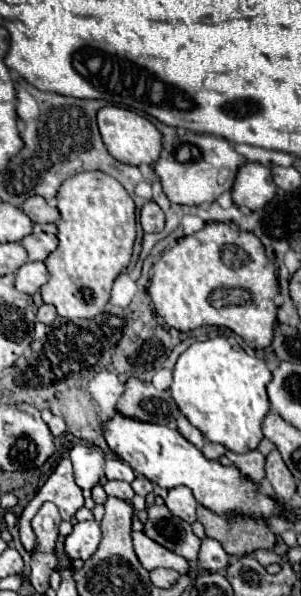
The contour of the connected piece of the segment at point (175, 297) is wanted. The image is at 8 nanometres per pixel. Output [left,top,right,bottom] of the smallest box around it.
[146,224,276,348]

